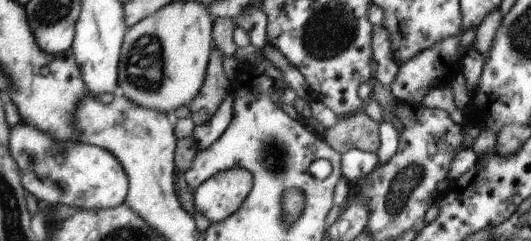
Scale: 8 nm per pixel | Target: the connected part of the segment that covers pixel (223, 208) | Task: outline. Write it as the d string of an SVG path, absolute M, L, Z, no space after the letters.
M233 168L214 173L194 189L194 211L210 222L223 221L241 207L253 187L254 177L247 169Z

